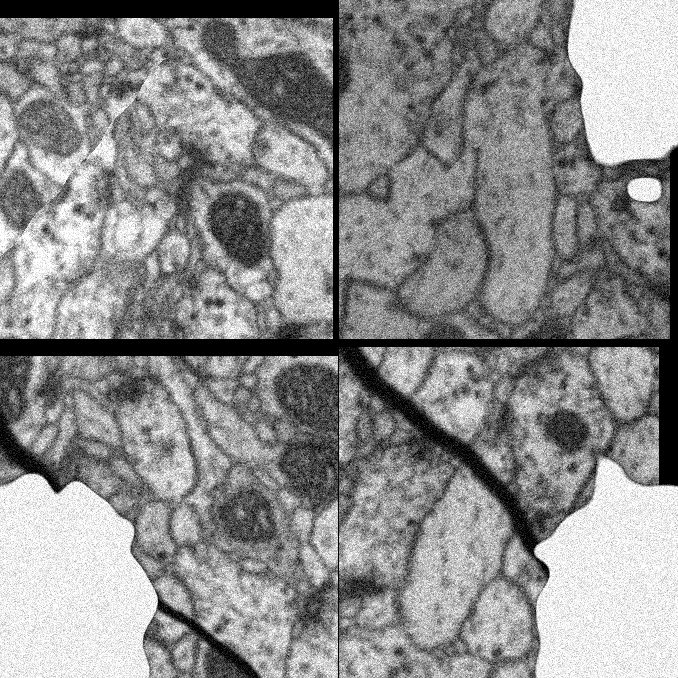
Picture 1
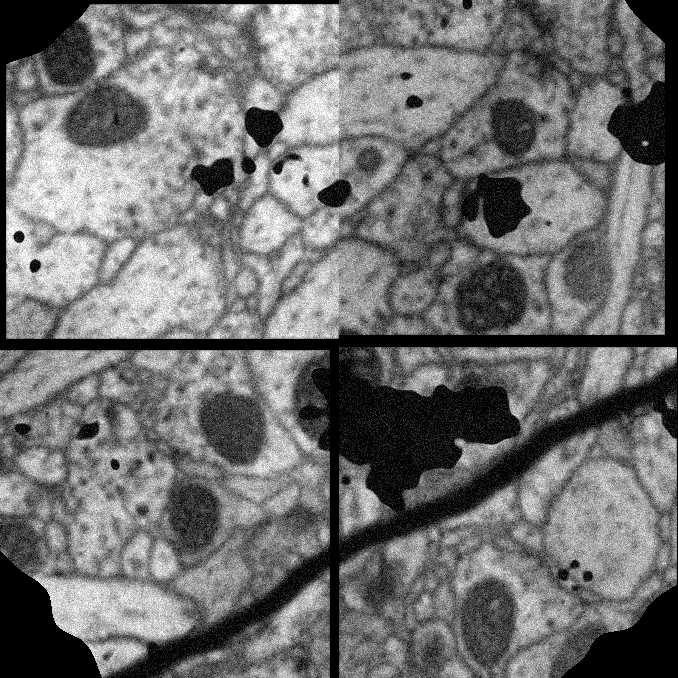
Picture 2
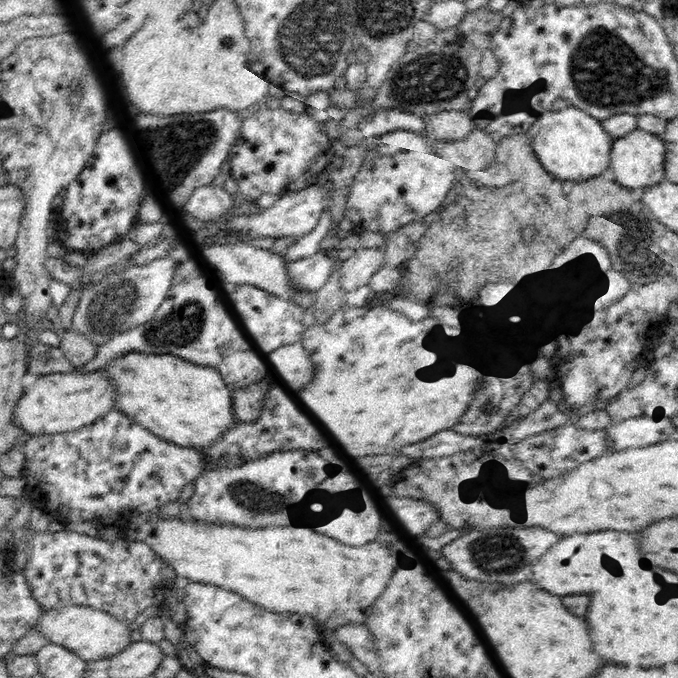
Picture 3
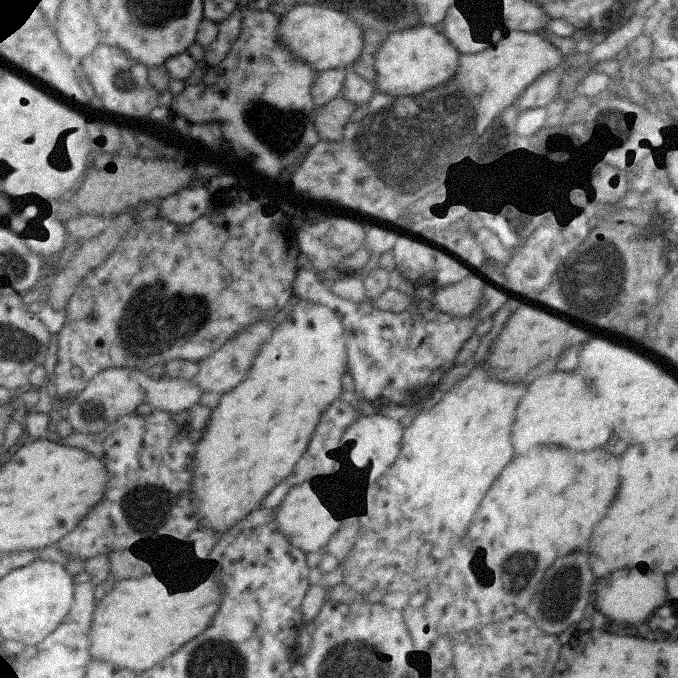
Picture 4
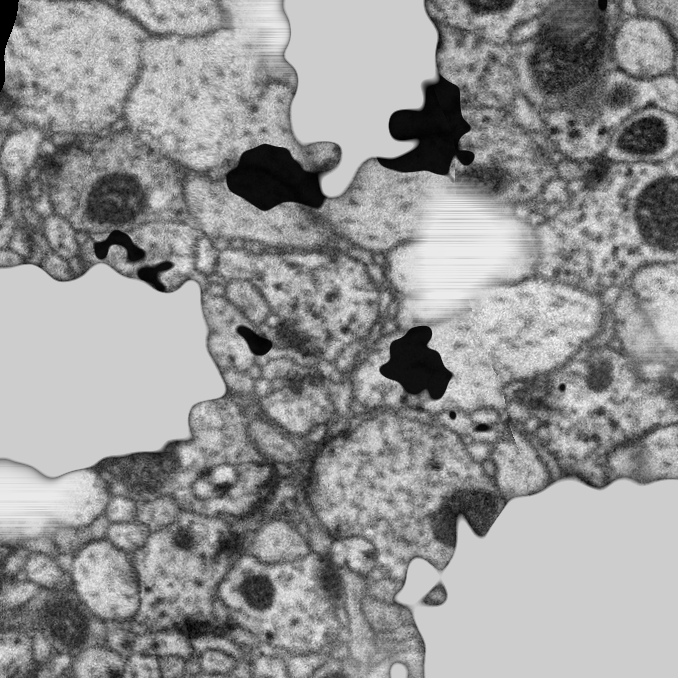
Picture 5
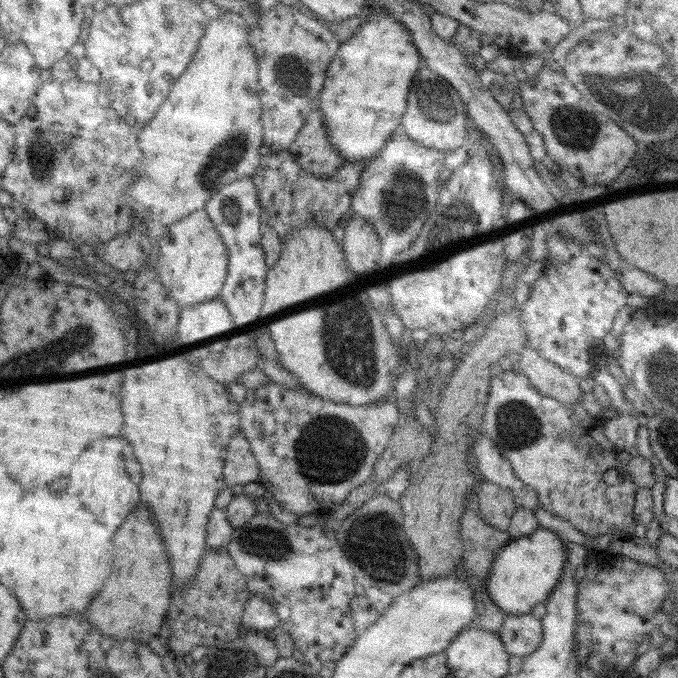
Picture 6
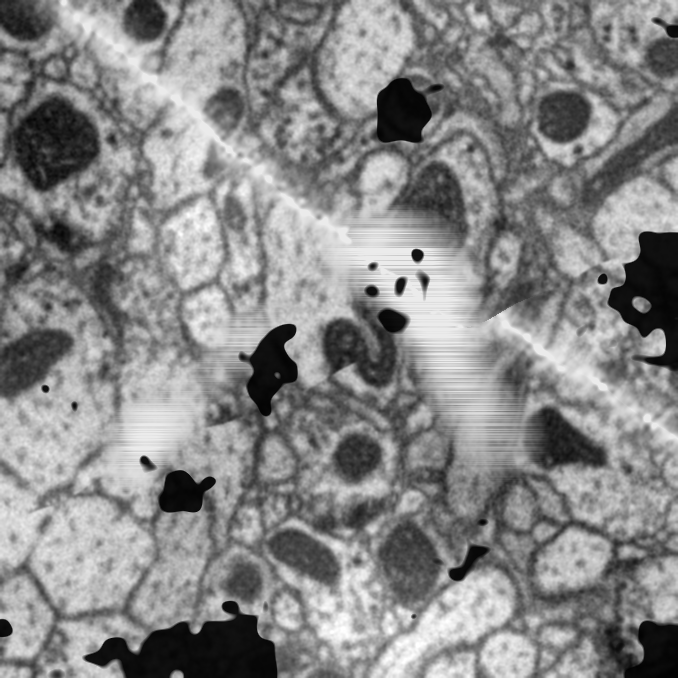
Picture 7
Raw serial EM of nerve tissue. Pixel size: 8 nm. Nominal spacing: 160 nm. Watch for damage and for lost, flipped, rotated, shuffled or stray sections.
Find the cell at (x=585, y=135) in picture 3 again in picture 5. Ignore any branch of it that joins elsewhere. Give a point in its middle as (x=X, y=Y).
(x=103, y=577)

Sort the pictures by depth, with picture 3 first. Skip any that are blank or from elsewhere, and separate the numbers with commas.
3, 1, 2, 6, 7, 4, 5

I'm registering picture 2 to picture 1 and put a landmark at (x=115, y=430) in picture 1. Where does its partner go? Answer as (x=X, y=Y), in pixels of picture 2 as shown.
(x=368, y=513)

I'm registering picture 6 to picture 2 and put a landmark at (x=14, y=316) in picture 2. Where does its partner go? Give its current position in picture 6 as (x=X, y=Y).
(x=106, y=573)

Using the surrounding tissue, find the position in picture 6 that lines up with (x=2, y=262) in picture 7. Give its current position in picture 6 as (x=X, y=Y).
(x=10, y=259)

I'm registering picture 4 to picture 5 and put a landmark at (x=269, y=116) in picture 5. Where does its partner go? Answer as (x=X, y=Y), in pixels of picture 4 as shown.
(x=572, y=417)

